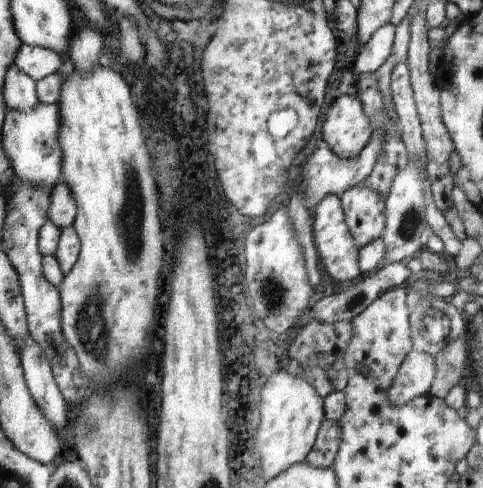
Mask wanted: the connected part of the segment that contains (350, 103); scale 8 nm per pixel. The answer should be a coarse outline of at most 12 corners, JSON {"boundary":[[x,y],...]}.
{"boundary":[[340,96],[322,132],[331,152],[354,159],[373,131],[360,98]]}

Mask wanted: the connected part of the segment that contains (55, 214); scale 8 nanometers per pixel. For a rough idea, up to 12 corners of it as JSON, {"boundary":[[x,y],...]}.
{"boundary":[[66,182],[51,192],[50,221],[74,225],[78,204]]}

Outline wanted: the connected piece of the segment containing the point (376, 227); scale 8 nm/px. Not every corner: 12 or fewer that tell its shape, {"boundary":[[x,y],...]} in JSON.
{"boundary":[[361,184],[344,192],[344,221],[358,248],[383,236],[382,194]]}

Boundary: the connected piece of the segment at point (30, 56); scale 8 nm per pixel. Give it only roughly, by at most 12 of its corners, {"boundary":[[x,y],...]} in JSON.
{"boundary":[[24,45],[14,65],[35,82],[60,72],[51,49]]}

